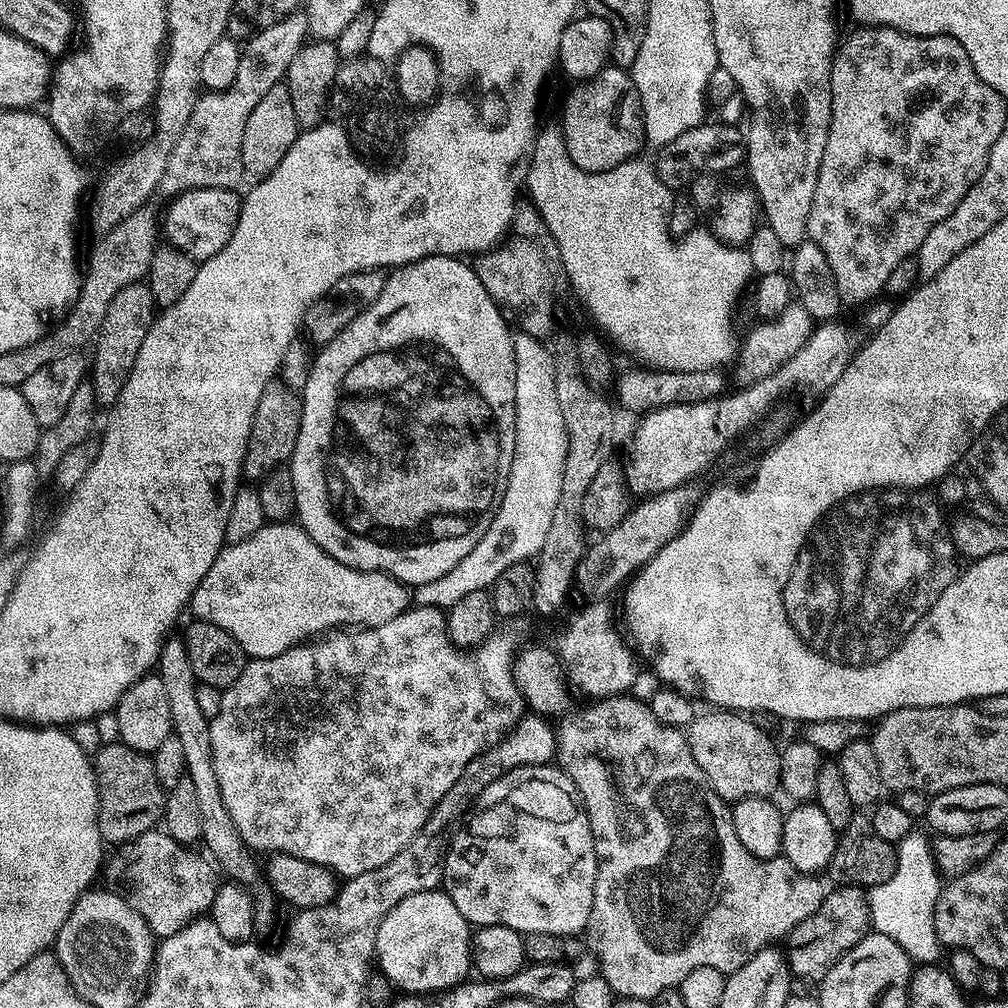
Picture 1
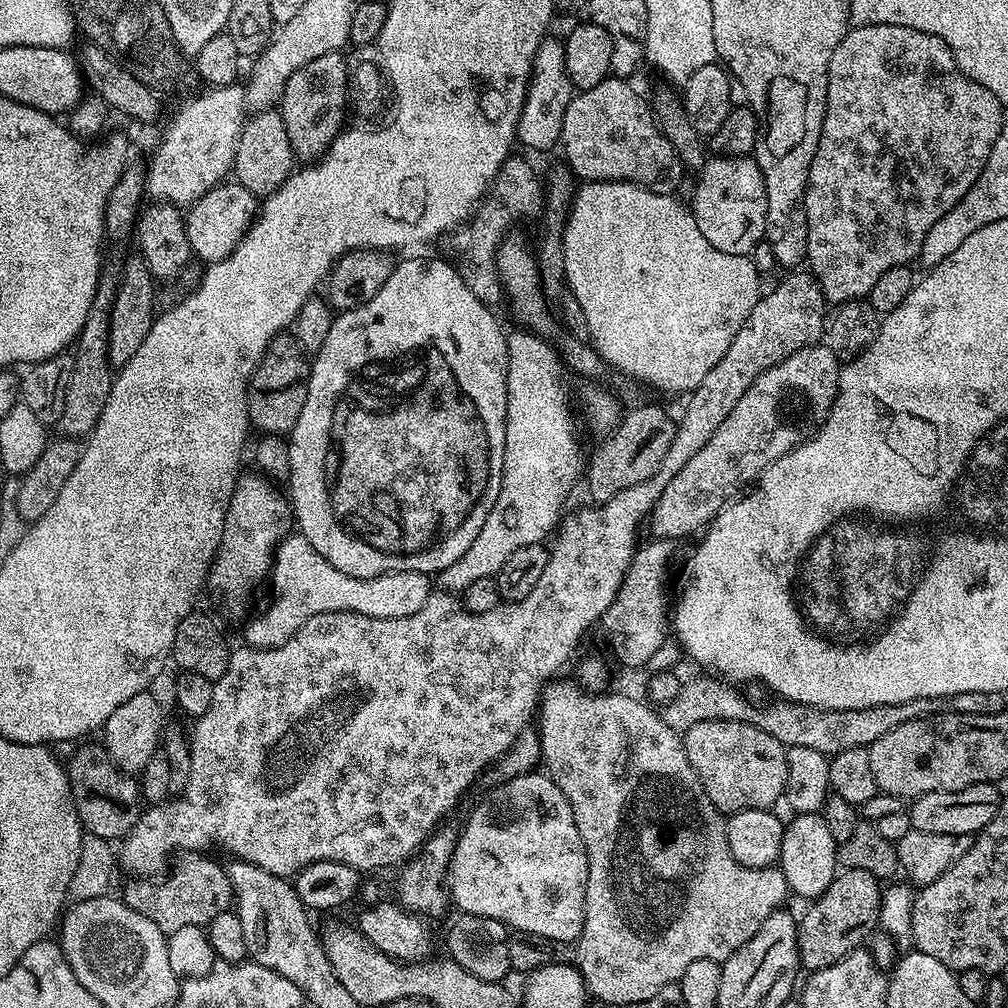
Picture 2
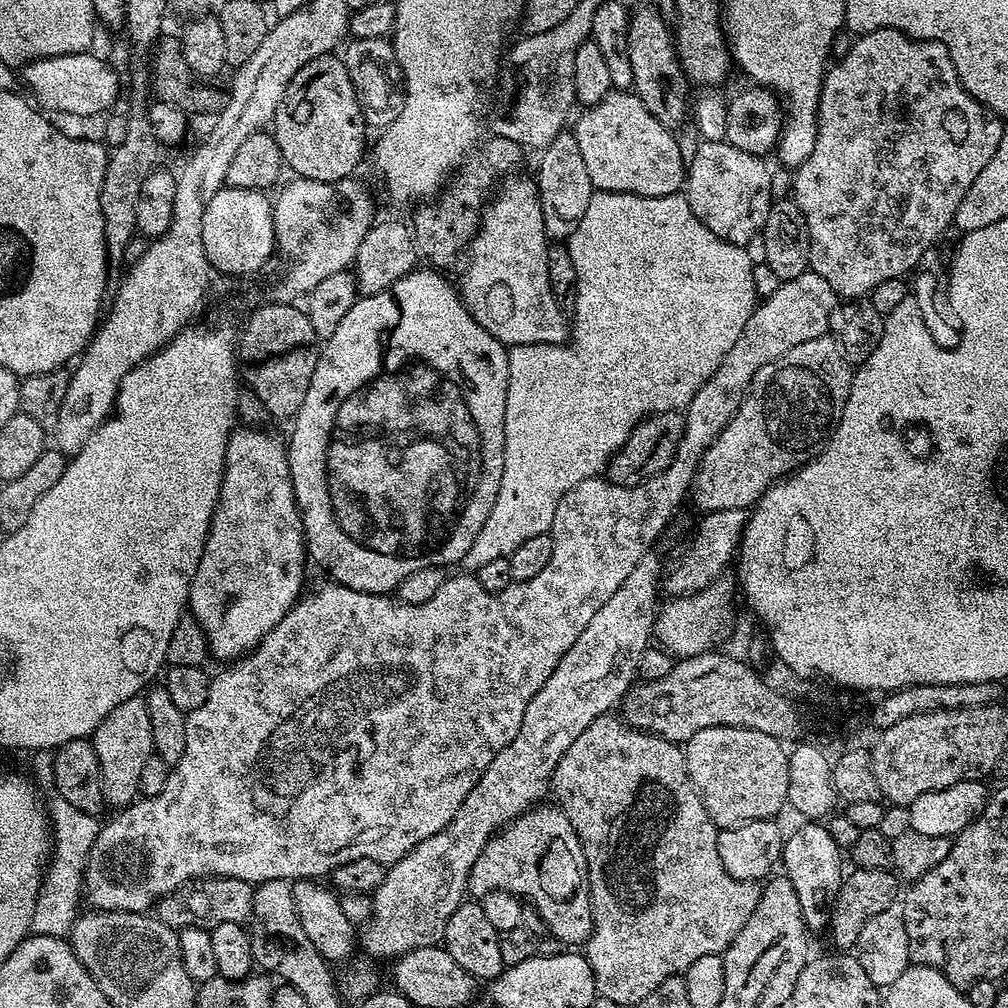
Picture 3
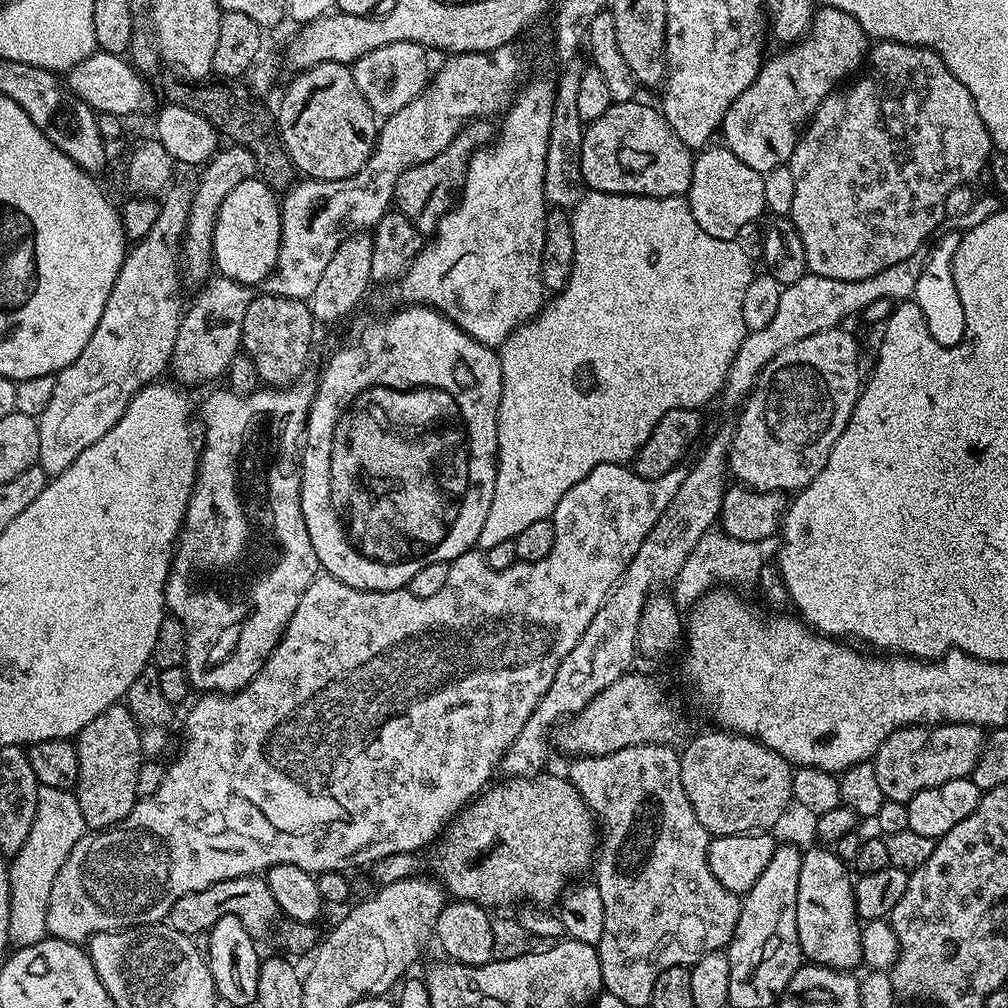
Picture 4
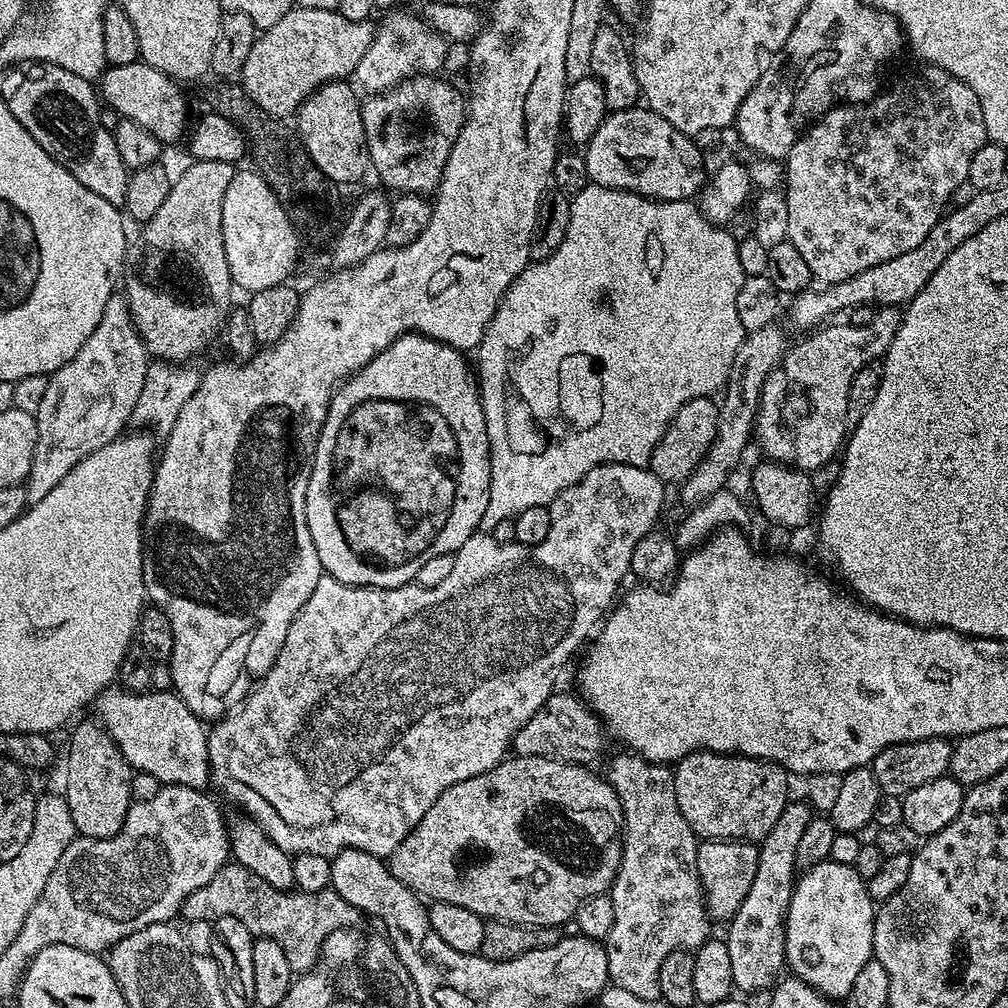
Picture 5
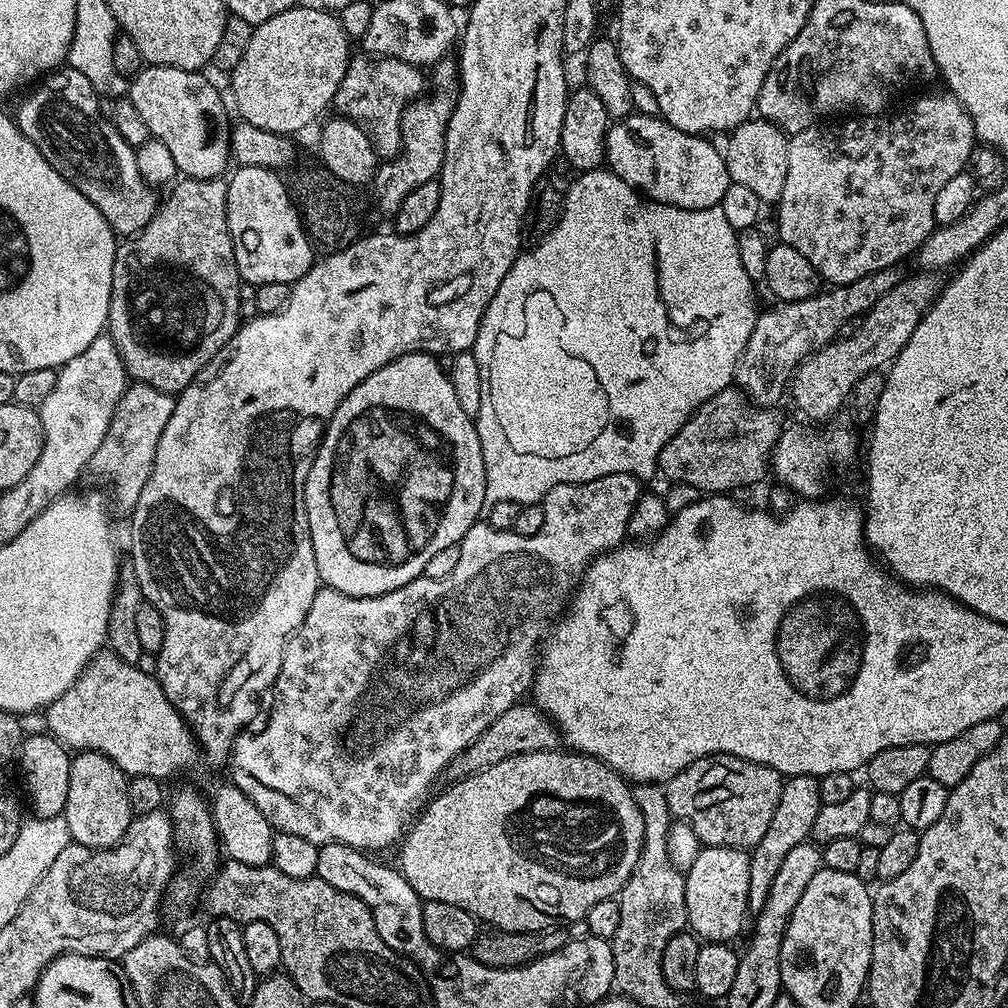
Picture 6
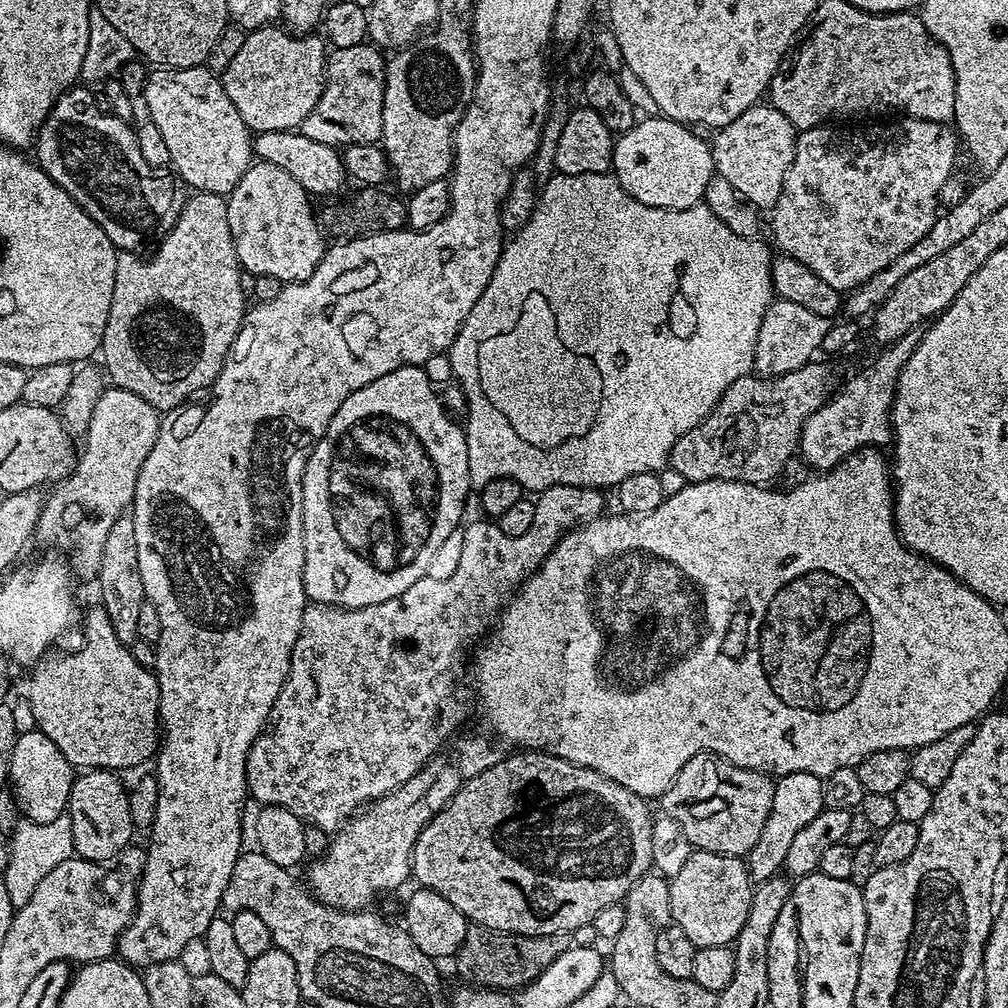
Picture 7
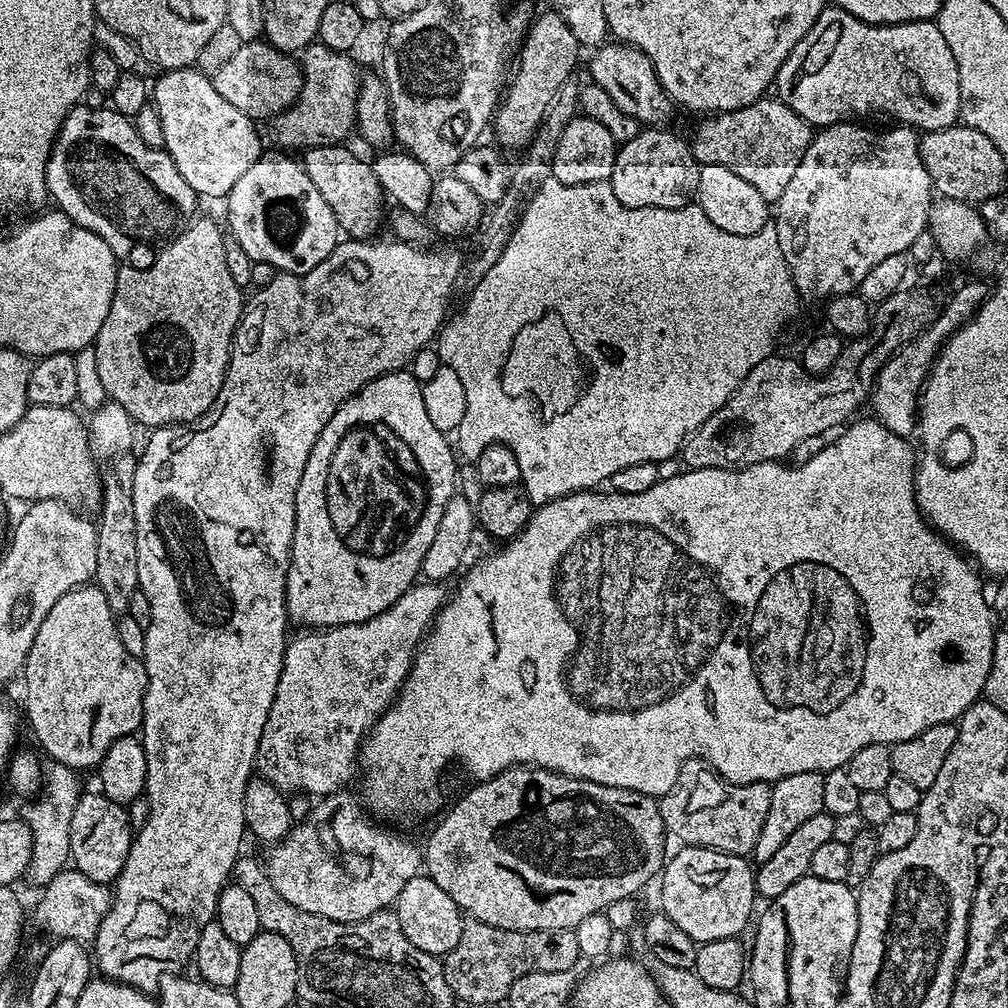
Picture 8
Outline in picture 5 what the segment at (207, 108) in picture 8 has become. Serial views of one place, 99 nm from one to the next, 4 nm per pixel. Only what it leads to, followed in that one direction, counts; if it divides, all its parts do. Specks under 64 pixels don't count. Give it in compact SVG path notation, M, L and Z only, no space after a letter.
M143 62L130 66L111 66L98 84L98 92L105 105L113 107L121 117L132 119L150 130L164 146L174 143L180 135L183 137L189 127L188 100L180 88L183 87L171 76Z

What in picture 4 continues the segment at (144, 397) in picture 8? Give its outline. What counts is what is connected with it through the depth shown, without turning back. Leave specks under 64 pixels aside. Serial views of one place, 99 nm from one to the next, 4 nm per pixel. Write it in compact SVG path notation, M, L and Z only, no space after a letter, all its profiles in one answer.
M239 146L227 147L221 147L216 155L199 169L200 181L192 188L188 225L182 241L182 272L187 279L188 276L192 280L200 280L199 282L209 279L214 268L212 238L218 210L222 206L222 202L226 202L226 194L230 194L230 190L234 190L234 186L238 186L238 182L251 180L257 175L254 154L250 150Z

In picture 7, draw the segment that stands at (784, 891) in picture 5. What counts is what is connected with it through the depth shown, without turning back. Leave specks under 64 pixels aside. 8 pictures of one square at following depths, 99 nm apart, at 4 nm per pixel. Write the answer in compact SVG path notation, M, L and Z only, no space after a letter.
M795 772L779 777L775 781L775 786L774 806L770 806L770 818L766 818L766 826L762 826L762 838L758 838L758 842L754 842L754 846L746 857L749 877L756 882L770 879L771 876L777 875L783 869L786 853L790 850L794 837L798 835L798 830L802 830L802 826L808 825L813 818L818 818L818 814L825 809L824 781L821 777L809 772Z

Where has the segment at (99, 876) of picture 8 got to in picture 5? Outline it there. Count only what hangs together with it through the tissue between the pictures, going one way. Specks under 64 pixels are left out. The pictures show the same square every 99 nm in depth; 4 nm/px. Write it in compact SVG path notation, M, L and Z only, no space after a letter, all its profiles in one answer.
M99 723L80 724L68 740L68 792L66 799L74 826L81 836L105 840L126 822L128 808L133 804L132 774L122 750Z

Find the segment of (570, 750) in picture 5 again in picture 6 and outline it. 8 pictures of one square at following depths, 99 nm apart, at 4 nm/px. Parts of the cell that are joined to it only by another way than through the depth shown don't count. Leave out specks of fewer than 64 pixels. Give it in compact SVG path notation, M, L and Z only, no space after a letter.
M516 703L506 714L502 714L490 724L485 732L462 754L458 754L448 763L446 776L449 781L463 780L481 772L486 766L494 766L494 762L502 762L506 758L514 758L518 754L546 752L555 749L561 743L560 733L555 724L531 703Z

